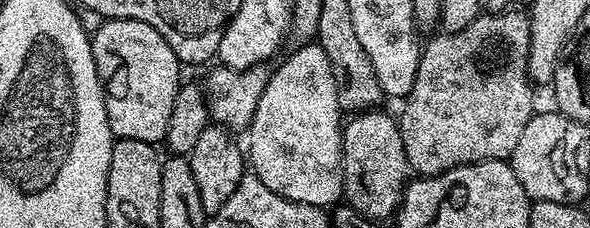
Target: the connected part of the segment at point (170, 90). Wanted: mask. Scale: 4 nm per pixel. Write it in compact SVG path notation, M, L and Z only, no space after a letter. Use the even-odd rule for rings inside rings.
M105 19L100 29L92 32L91 42L95 65L105 89L105 108L114 136L117 139L134 139L151 144L164 140L167 125L171 121L171 109L183 82L183 64L177 60L171 45L167 45L156 27L138 19Z

